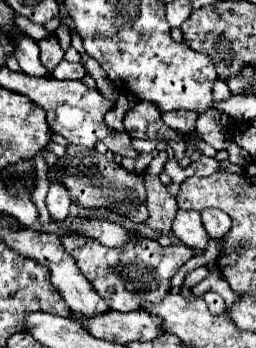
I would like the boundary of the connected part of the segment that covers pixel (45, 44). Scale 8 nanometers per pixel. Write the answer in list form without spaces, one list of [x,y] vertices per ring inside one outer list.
[[[50,36],[50,38],[44,38],[38,42],[40,46],[40,60],[42,60],[42,66],[52,72],[56,68],[56,64],[64,58],[64,52],[58,44],[58,38],[56,36]]]

